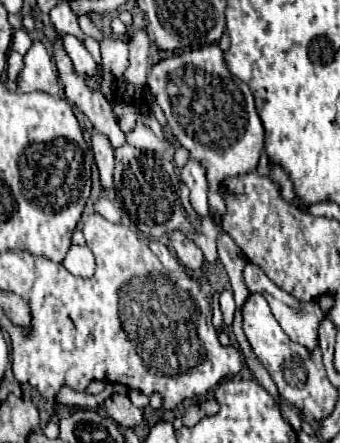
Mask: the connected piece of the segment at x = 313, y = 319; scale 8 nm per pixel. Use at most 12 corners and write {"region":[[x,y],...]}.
{"region":[[255,264],[245,266],[249,292],[265,296],[291,340],[317,344],[323,310],[317,302],[293,300]]}

